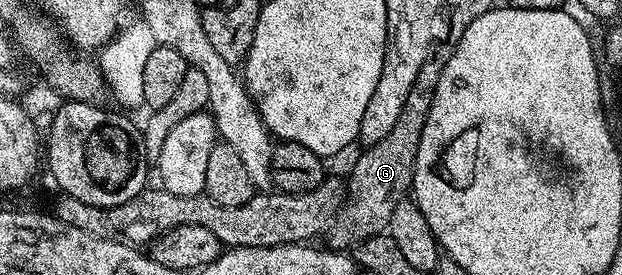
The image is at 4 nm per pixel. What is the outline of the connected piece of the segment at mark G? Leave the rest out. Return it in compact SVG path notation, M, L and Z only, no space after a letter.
M437 62L424 63L415 78L413 88L410 89L406 105L402 107L402 115L398 117L397 124L382 141L361 152L346 181L347 197L344 206L329 222L326 240L328 239L327 246L331 250L346 251L355 248L361 241L383 234L387 230L394 206L405 198L411 188L422 129L425 127L430 105L433 104L434 89L437 88L441 69L442 65Z

